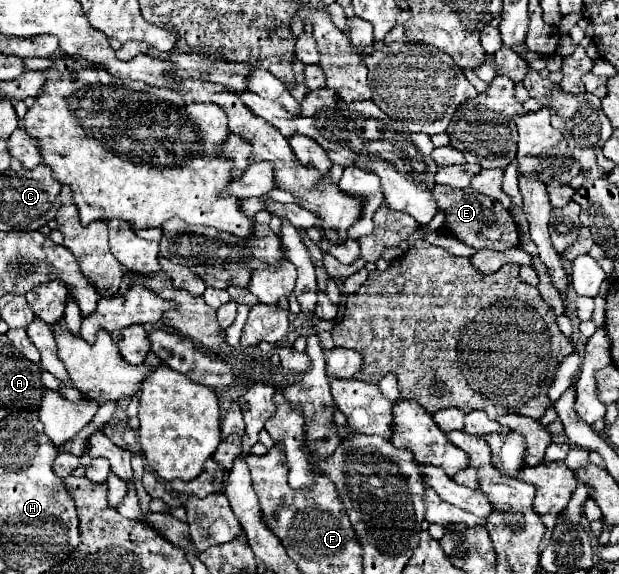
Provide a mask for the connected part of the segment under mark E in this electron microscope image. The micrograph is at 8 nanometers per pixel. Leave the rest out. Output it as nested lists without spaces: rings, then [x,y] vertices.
[[[435,184],[433,198],[439,210],[445,212],[443,230],[455,234],[467,246],[473,246],[475,250],[481,250],[481,248],[507,250],[507,248],[519,246],[517,224],[513,222],[509,210],[501,206],[501,202],[491,200],[489,196],[483,196],[473,188],[449,188],[445,184]]]

